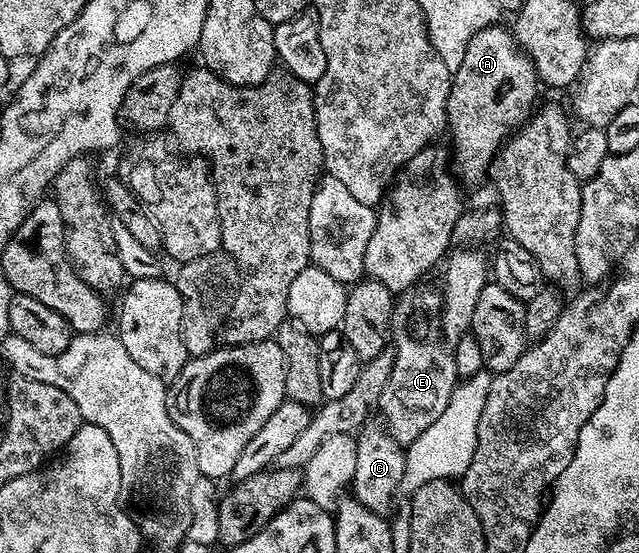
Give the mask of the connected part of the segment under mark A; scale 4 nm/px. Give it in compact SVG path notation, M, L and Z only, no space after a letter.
M489 25L474 35L467 45L463 63L449 82L445 108L447 133L453 136L456 176L466 186L484 177L486 180L501 146L533 116L538 104L539 78L535 67L517 44L512 28L505 26L504 29L502 25Z

